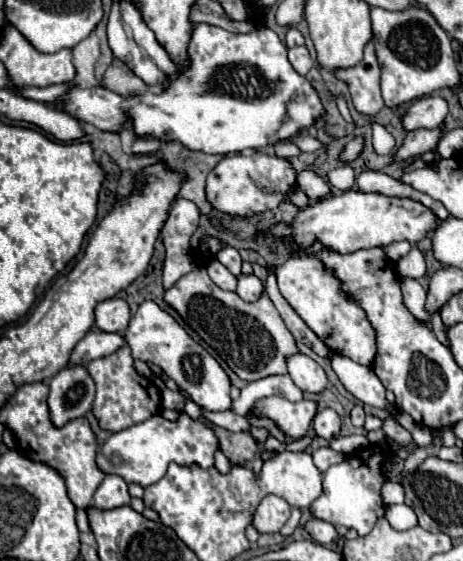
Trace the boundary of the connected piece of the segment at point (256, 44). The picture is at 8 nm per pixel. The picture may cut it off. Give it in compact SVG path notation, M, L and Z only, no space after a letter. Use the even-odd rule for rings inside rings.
M198 24L188 46L188 56L192 60L190 70L184 70L182 76L174 80L168 88L164 88L162 94L146 92L142 96L122 98L102 86L82 90L68 84L54 84L46 88L22 88L18 92L38 102L62 104L70 116L82 118L100 130L122 132L122 122L126 118L132 118L138 136L148 134L158 140L180 140L190 150L202 150L206 154L228 154L240 152L244 148L260 148L272 146L274 142L286 142L302 128L308 128L324 112L318 94L304 76L294 72L286 56L286 46L270 28L262 26L250 34L234 34L218 26Z

